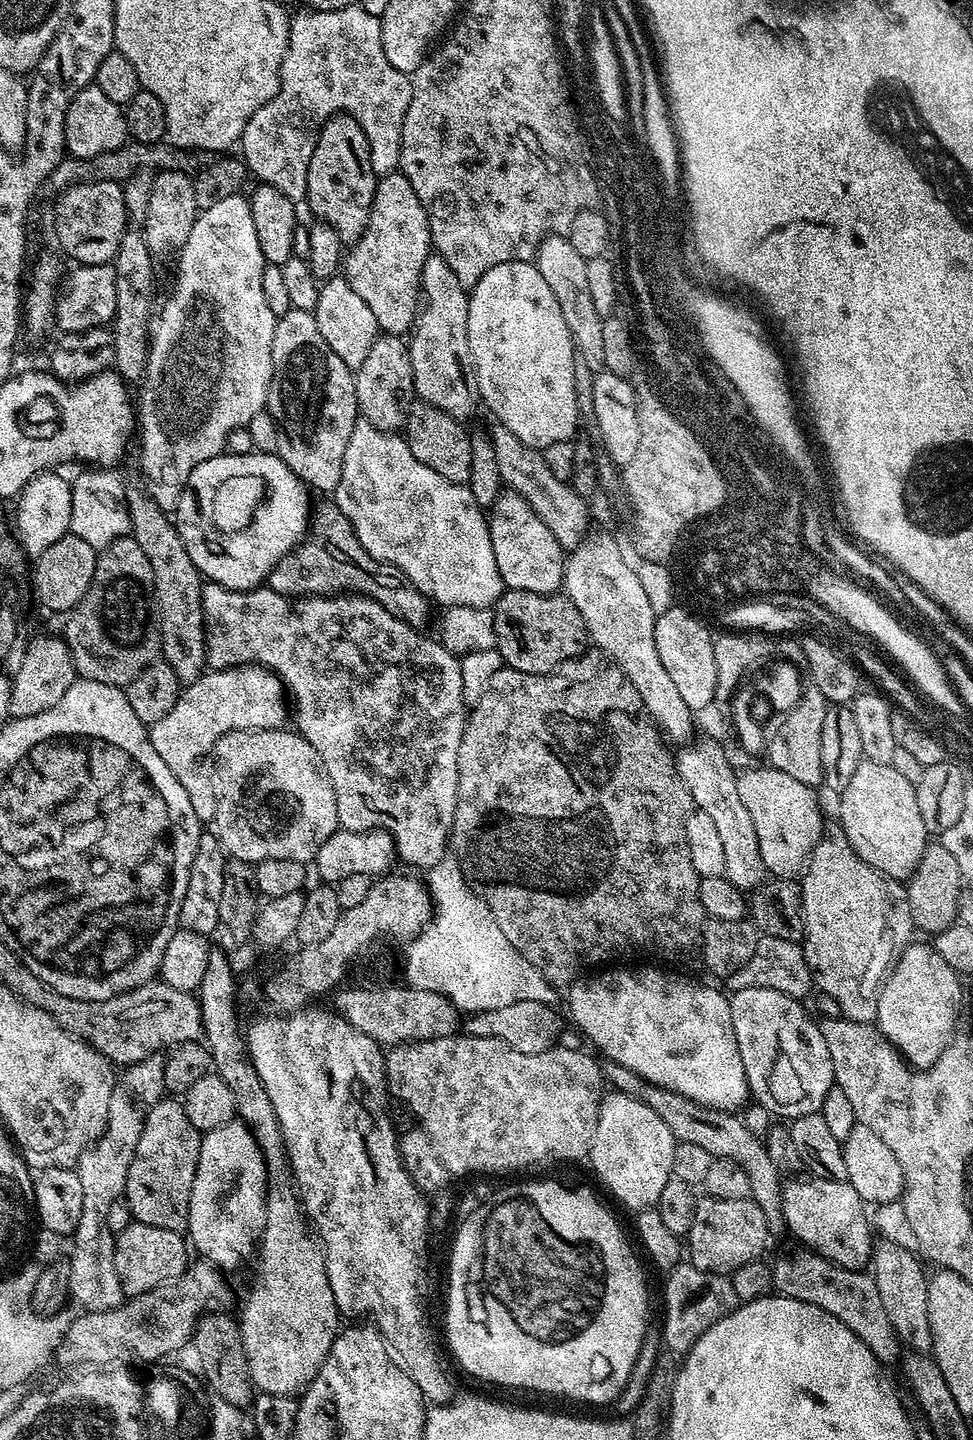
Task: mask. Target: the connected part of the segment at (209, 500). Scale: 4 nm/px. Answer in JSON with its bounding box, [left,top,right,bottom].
[174,450,308,592]

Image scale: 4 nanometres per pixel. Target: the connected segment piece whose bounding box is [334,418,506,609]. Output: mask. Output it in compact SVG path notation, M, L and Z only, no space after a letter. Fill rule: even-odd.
M360 418L357 419L354 426L354 434L350 434L350 446L346 446L346 454L344 462L340 466L338 473L340 485L336 488L335 507L352 523L356 529L356 537L359 538L361 546L382 564L390 564L393 568L397 568L408 577L408 581L416 587L419 592L423 592L429 601L442 604L441 606L454 607L472 607L491 609L501 595L503 595L506 585L504 578L498 568L496 555L494 554L494 546L490 542L490 530L488 529L488 516L485 509L475 500L471 490L462 484L455 484L446 478L442 478L442 474L434 474L434 470L430 470L430 466L426 466L418 458L414 458L414 454L410 450L407 439L400 434L391 434L381 432L375 428L370 421Z

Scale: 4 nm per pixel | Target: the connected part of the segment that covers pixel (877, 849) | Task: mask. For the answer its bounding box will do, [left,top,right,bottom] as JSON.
[840,762,930,878]

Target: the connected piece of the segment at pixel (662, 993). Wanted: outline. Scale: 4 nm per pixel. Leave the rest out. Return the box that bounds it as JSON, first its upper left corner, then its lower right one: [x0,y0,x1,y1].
[567,967,749,1113]

